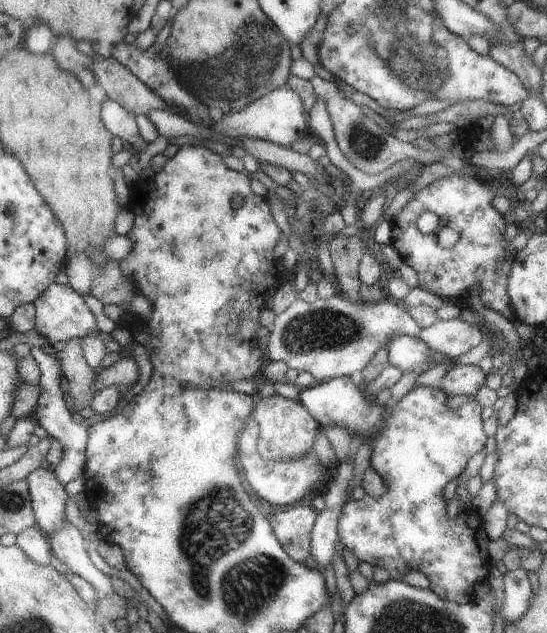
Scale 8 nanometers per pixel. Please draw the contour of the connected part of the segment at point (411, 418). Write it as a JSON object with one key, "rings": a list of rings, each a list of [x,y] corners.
{"rings":[[[350,376],[331,379],[330,382],[318,382],[314,387],[304,388],[300,391],[300,399],[322,427],[327,427],[328,425],[339,425],[344,427],[348,433],[355,438],[360,438],[361,440],[372,438],[372,454],[370,459],[371,467],[377,470],[384,477],[385,483],[388,487],[388,492],[381,497],[373,497],[367,493],[362,500],[350,499],[345,503],[338,521],[338,534],[340,535],[340,541],[343,547],[351,551],[359,562],[367,562],[373,567],[373,569],[374,567],[385,569],[389,573],[390,579],[393,580],[400,580],[401,575],[403,575],[403,571],[407,571],[407,569],[419,571],[419,573],[423,573],[427,578],[427,581],[429,581],[427,589],[431,590],[435,595],[438,595],[444,600],[459,602],[461,597],[465,597],[475,581],[481,582],[487,579],[489,568],[492,564],[487,555],[487,543],[489,543],[490,539],[483,531],[482,518],[473,511],[463,510],[459,512],[456,517],[451,519],[447,519],[447,517],[445,517],[445,503],[443,503],[443,499],[441,499],[441,489],[443,489],[443,485],[445,485],[447,481],[455,479],[455,477],[463,471],[465,463],[467,463],[467,459],[469,459],[471,455],[483,449],[486,435],[481,428],[482,421],[481,416],[479,416],[482,407],[473,398],[469,398],[463,405],[454,409],[445,405],[447,397],[447,392],[441,391],[437,388],[415,385],[405,395],[403,395],[397,403],[389,405],[387,402],[381,405],[381,403],[377,403],[375,398],[368,396],[366,391],[361,389],[361,387],[359,387],[359,385],[357,385]]]}

